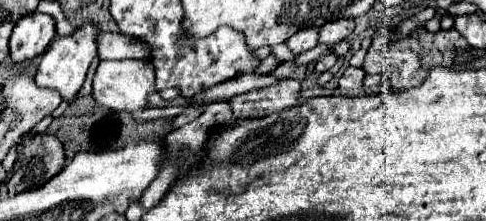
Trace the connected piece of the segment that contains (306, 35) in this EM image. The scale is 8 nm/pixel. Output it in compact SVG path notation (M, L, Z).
M315 27L313 29L301 29L301 33L289 37L287 45L295 55L299 55L303 51L313 49L317 45L317 37L319 37L319 29L315 29Z

